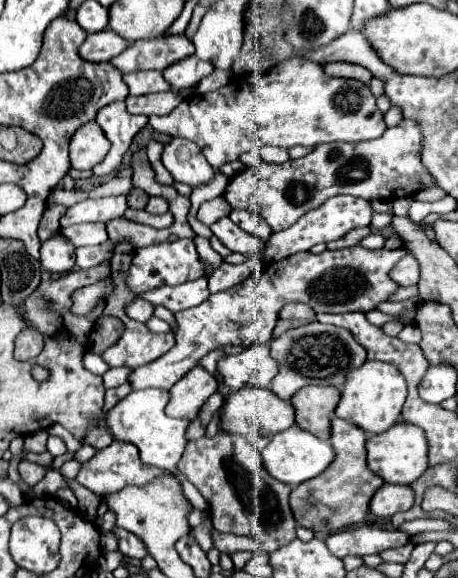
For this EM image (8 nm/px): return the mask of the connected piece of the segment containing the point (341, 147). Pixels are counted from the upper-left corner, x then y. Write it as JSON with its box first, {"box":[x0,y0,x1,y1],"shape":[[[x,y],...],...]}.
{"box":[223,120,437,232],"shape":[[[401,120],[397,126],[387,128],[383,132],[383,136],[379,136],[375,140],[369,140],[369,142],[319,144],[319,146],[313,148],[313,152],[309,152],[307,156],[303,156],[299,160],[287,160],[283,164],[261,162],[257,168],[245,168],[243,172],[239,172],[237,176],[233,176],[229,180],[227,192],[223,196],[227,198],[227,202],[233,208],[251,210],[259,218],[267,220],[267,224],[271,226],[273,232],[281,232],[281,230],[293,226],[305,212],[321,206],[327,198],[337,196],[337,194],[351,194],[351,196],[359,196],[359,198],[365,198],[365,200],[395,202],[397,198],[413,196],[415,192],[437,186],[435,178],[427,172],[427,168],[423,168],[421,148],[423,148],[423,134],[419,132],[419,124],[415,124],[413,120]]]}

